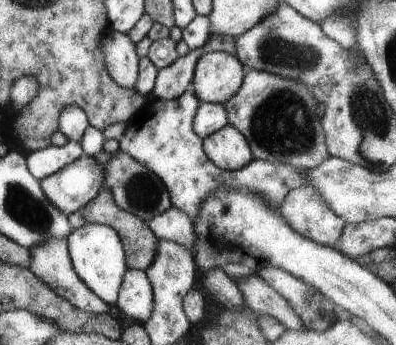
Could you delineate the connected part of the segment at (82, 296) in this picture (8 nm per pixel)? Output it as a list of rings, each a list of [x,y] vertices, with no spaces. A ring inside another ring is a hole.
[[[67,237],[49,239],[41,245],[37,245],[37,248],[29,249],[29,253],[31,253],[29,269],[62,298],[65,298],[79,309],[89,311],[89,313],[108,313],[109,303],[97,297],[97,294],[89,289],[89,286],[80,278],[80,274],[76,272],[76,268],[72,265]]]

